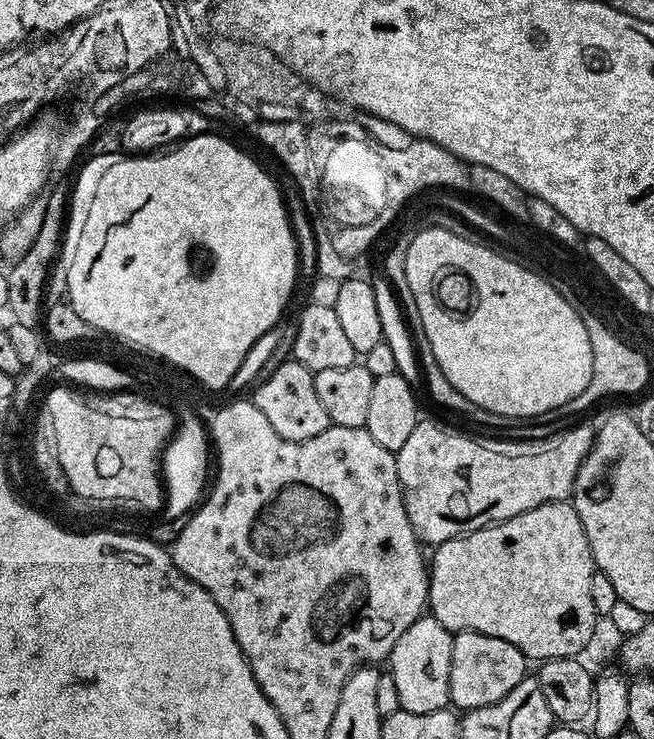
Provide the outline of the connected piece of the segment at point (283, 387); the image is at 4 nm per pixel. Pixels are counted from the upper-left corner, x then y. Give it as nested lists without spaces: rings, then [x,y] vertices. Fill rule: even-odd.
[[[285,360],[278,370],[274,370],[274,374],[270,374],[270,378],[266,378],[266,382],[256,384],[254,390],[256,393],[250,396],[252,404],[258,406],[270,426],[274,426],[274,430],[278,430],[278,434],[290,442],[314,438],[314,434],[322,434],[322,430],[330,427],[326,409],[314,391],[314,374],[297,360]]]

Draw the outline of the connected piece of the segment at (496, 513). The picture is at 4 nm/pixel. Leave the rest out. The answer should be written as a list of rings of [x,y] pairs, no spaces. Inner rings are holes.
[[[427,418],[417,420],[402,450],[395,452],[402,498],[417,540],[435,546],[455,536],[463,536],[465,532],[473,532],[488,524],[514,518],[526,510],[534,510],[534,506],[555,500],[567,501],[572,494],[578,466],[586,458],[594,435],[593,425],[575,424],[541,440],[501,440],[488,434],[467,436]]]

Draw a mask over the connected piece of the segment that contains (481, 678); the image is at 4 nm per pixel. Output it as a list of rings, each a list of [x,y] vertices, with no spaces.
[[[458,632],[452,638],[452,653],[450,654],[450,694],[449,701],[457,709],[481,708],[490,706],[518,682],[526,679],[524,672],[530,667],[529,661],[518,650],[518,646],[510,646],[510,642],[502,642],[502,638],[490,638],[490,634],[481,632]]]

